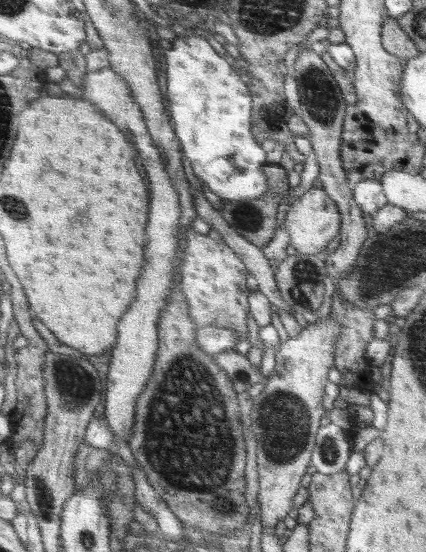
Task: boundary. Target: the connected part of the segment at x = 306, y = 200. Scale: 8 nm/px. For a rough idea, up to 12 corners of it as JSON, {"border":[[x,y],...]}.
{"border":[[312,187],[283,226],[298,253],[320,256],[341,230],[340,208]]}

